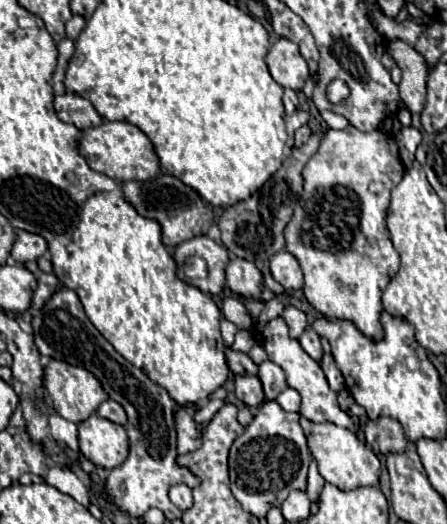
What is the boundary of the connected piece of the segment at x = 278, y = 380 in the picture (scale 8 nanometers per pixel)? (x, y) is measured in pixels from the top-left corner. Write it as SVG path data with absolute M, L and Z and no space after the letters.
M266 360L266 362L262 362L262 364L258 366L258 378L260 378L260 382L262 382L266 400L276 400L276 396L288 386L282 368L276 366L276 364L270 362L270 360Z

